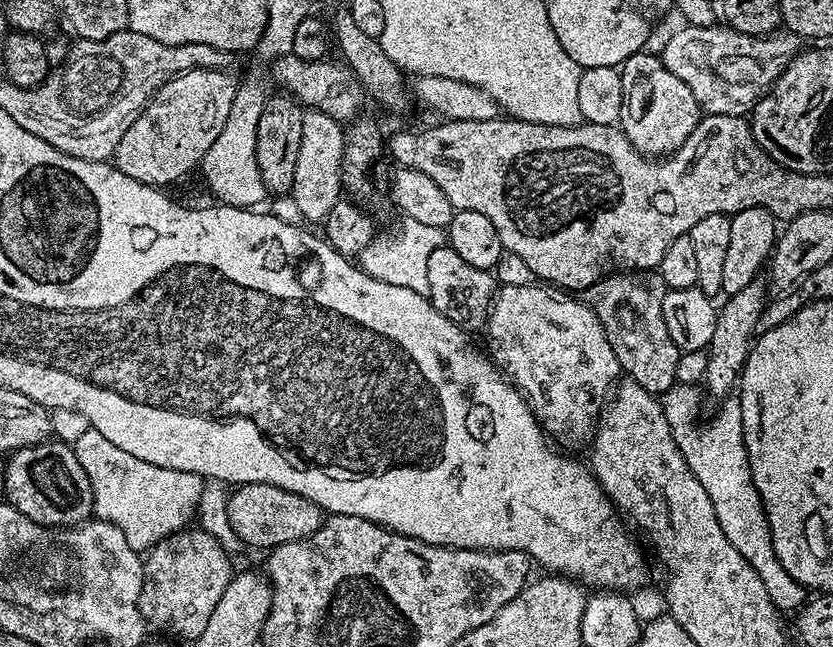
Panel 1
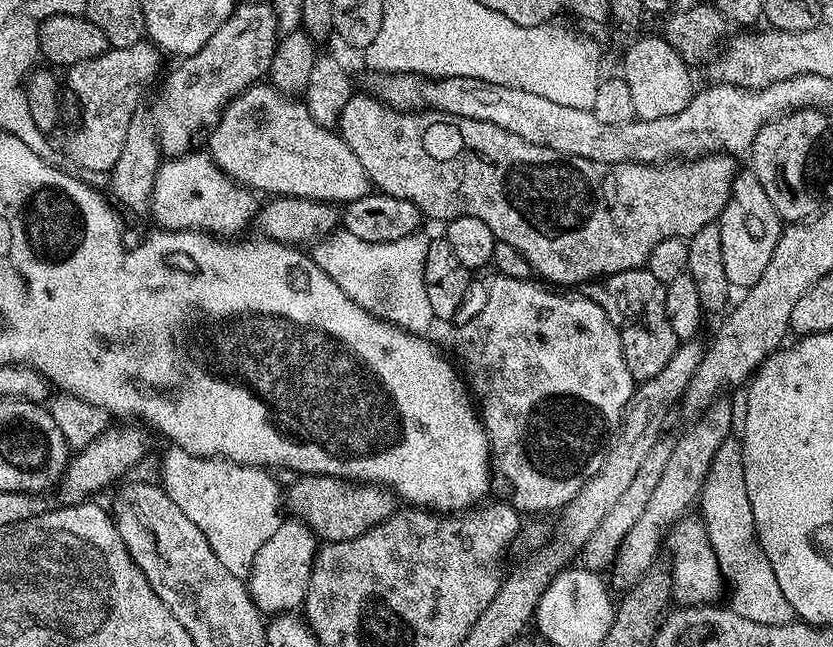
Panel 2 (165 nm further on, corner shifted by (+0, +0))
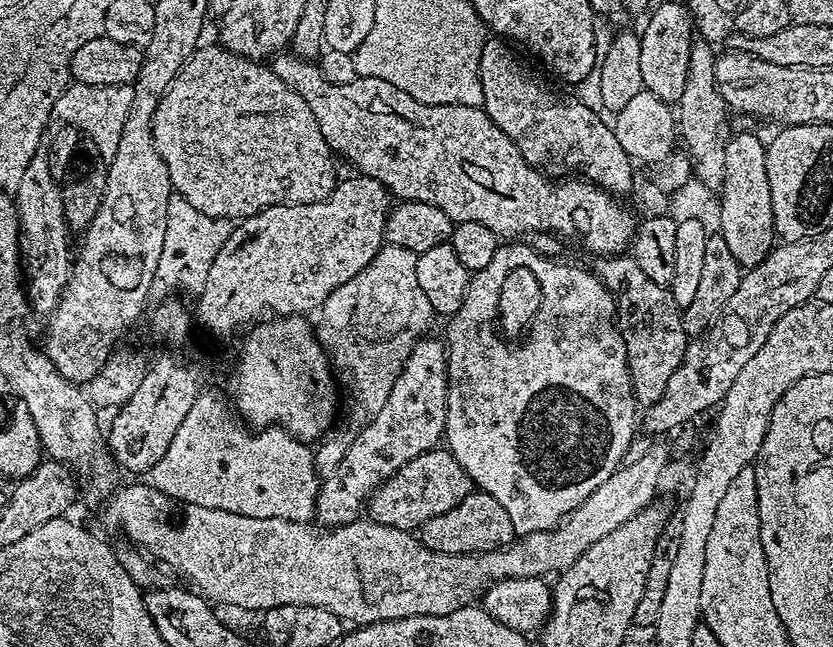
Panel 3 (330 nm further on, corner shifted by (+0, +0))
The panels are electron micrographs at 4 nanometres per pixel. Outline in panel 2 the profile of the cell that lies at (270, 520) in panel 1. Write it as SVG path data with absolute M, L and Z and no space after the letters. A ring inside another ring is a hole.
M300 474L289 488L286 488L286 508L293 517L302 521L321 541L337 544L366 534L366 530L385 524L398 510L398 497L395 492L378 484L361 484L342 480L339 476L313 476Z

